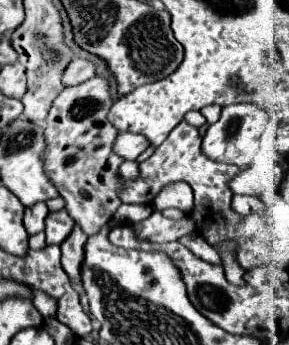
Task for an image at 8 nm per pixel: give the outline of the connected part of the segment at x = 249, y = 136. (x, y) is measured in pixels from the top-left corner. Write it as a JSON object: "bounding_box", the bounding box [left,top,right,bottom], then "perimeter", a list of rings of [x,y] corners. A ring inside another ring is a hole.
{"bounding_box":[202,102,268,166],"perimeter":[[[244,102],[244,104],[224,106],[222,114],[220,114],[220,120],[216,124],[208,126],[208,130],[206,130],[204,138],[202,138],[202,152],[210,160],[216,160],[216,162],[248,166],[266,122],[268,122],[266,112],[262,108],[258,108],[258,106],[254,106],[254,104]]]}

